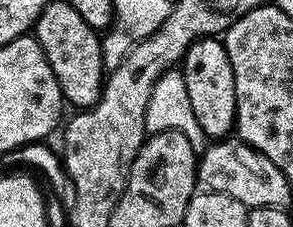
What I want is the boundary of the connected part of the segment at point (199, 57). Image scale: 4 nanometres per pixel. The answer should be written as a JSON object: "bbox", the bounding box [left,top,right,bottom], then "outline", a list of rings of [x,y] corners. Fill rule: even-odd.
{"bbox":[179,36,237,139],"outline":[[[216,36],[198,37],[192,41],[185,51],[185,56],[179,62],[179,71],[187,83],[187,95],[191,99],[191,111],[195,111],[195,119],[199,127],[203,127],[206,138],[225,139],[234,132],[237,123],[237,108],[235,107],[235,77],[231,71],[231,59],[225,50],[224,40]]]}

